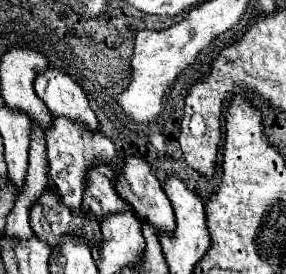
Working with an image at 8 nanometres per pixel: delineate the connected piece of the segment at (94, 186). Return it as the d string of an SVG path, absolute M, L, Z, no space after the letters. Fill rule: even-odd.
M100 163L100 165L94 165L90 173L86 173L82 209L92 211L96 217L130 209L130 205L126 205L126 201L114 189L114 171L110 165Z

